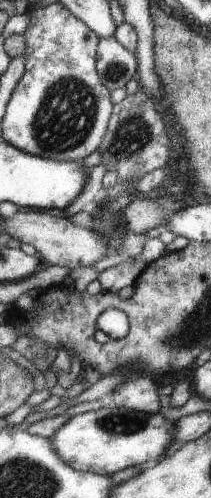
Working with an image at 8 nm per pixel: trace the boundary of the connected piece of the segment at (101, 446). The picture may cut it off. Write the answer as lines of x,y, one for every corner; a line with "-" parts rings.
100,408
99,410
92,410
72,416
48,439
66,465
82,472
110,476
130,466
139,468
139,465
144,462
160,460
164,456
165,451
172,447
174,430
174,424
166,421
160,412
147,414
127,410
126,408

